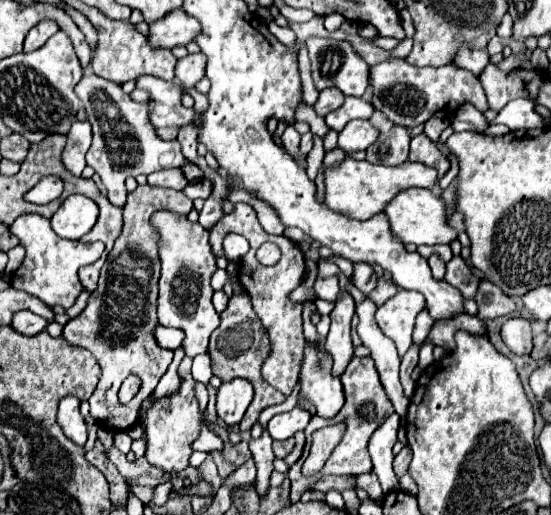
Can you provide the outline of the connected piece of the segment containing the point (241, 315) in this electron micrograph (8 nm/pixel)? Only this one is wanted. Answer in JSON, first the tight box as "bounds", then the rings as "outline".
{"bounds":[208,292,284,432],"outline":[[[246,292],[234,294],[228,302],[228,308],[220,314],[220,318],[222,318],[222,324],[216,328],[216,332],[212,332],[210,346],[208,346],[208,354],[212,358],[212,374],[224,382],[232,380],[232,378],[246,378],[254,386],[254,399],[240,422],[240,432],[246,432],[256,424],[256,420],[264,408],[284,402],[284,394],[276,392],[260,376],[260,368],[262,368],[266,356],[270,356],[272,346],[270,346],[264,326],[260,324],[258,316],[250,304],[250,296]]]}

